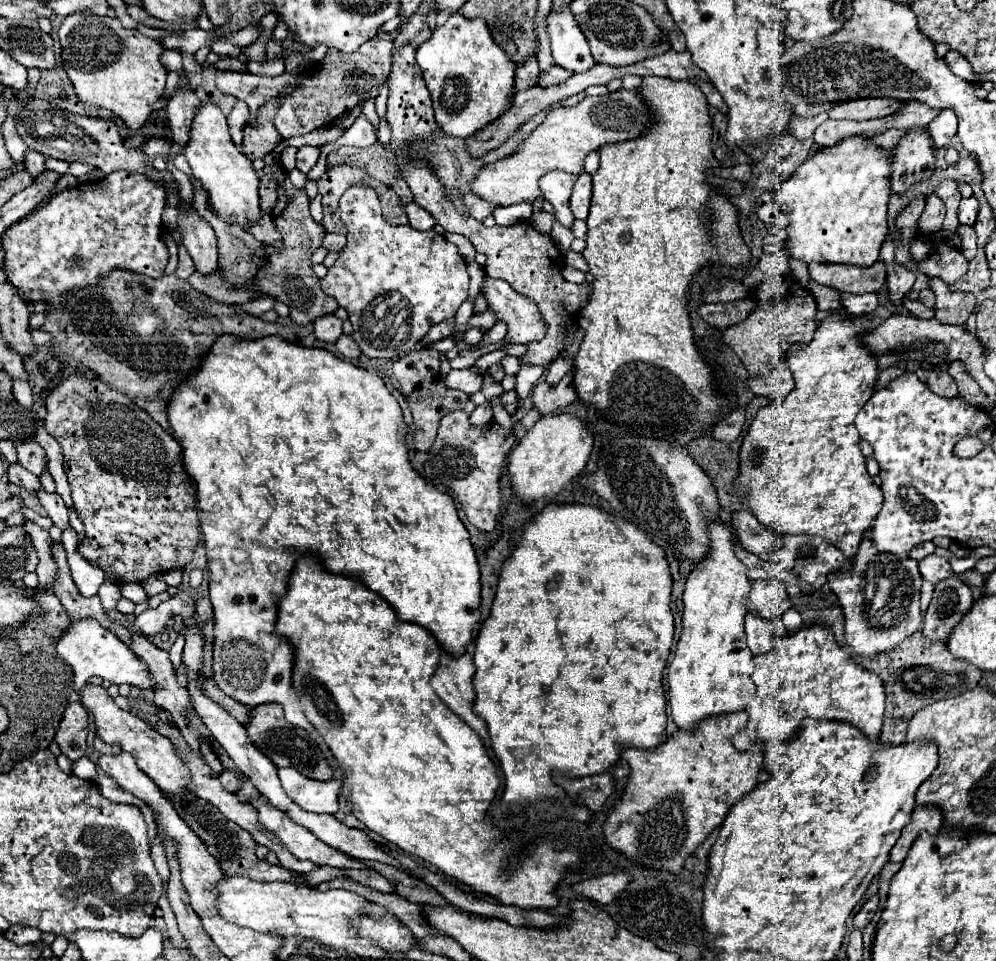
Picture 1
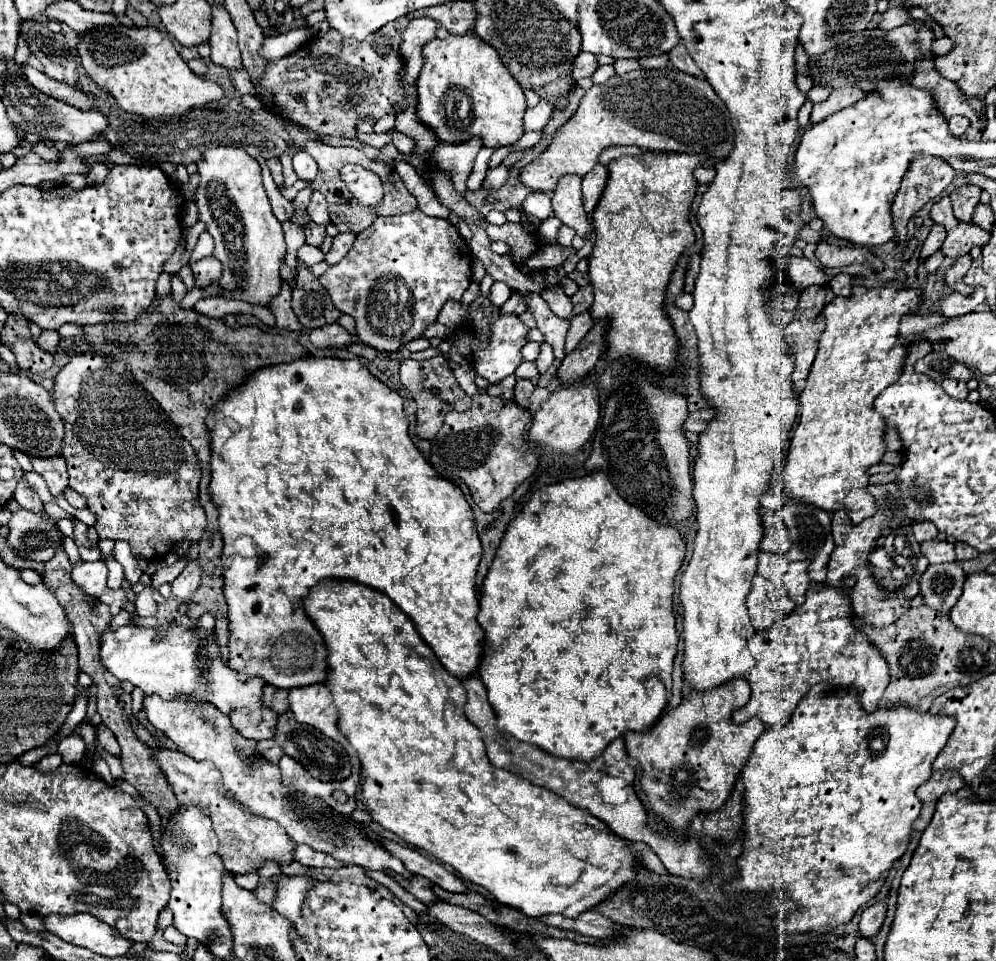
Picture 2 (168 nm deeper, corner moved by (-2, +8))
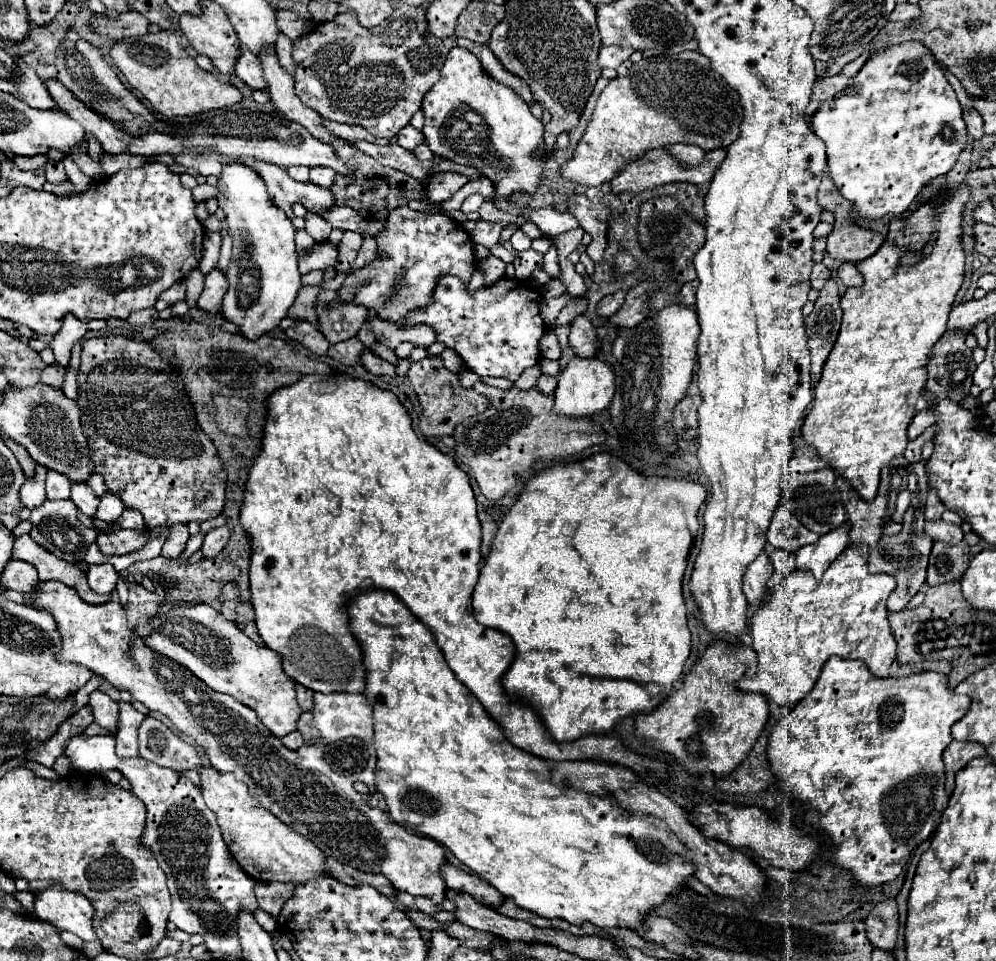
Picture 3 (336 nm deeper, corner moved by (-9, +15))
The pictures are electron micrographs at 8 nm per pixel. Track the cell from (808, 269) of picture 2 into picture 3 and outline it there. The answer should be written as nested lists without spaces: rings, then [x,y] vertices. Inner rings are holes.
[[[816,263],[814,269],[812,269],[812,277],[810,277],[812,287],[820,291],[828,279],[830,279],[830,271],[828,271],[828,267],[826,267],[824,263]]]

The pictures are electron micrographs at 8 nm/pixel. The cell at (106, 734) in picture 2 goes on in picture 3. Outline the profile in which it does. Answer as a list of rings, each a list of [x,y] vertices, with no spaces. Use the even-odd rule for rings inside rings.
[[[92,691],[88,705],[94,711],[96,723],[102,725],[104,729],[116,733],[116,727],[118,727],[118,703],[114,699],[110,699],[102,691]]]

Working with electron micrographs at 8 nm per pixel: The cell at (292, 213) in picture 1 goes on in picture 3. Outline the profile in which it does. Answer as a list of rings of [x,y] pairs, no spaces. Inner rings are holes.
[[[320,291],[316,311],[320,319],[320,331],[330,345],[356,337],[360,325],[368,317],[366,307],[342,303],[336,291]]]

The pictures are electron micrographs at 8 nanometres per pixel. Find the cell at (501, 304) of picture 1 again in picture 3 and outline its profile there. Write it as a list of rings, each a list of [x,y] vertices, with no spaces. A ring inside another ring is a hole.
[[[580,315],[572,321],[570,347],[574,347],[574,353],[578,353],[580,357],[594,357],[594,353],[600,351],[596,327],[584,315]]]

